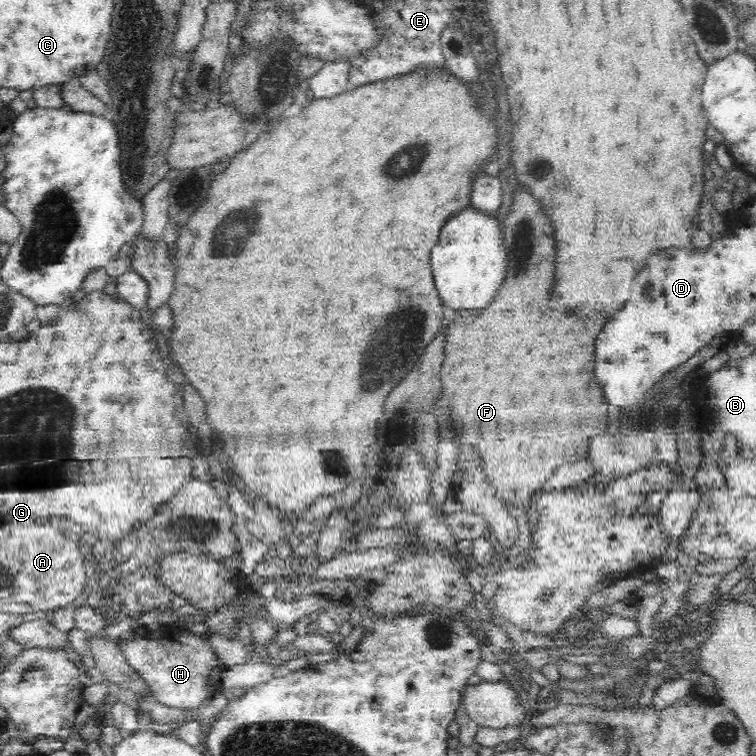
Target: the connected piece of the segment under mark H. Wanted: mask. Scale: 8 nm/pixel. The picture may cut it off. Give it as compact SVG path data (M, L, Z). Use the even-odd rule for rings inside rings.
M171 624L161 626L157 630L138 627L131 637L125 640L124 644L119 644L120 651L133 670L146 681L151 697L159 703L184 710L198 708L221 689L220 679L227 667L218 658L218 652L208 635L190 633Z

